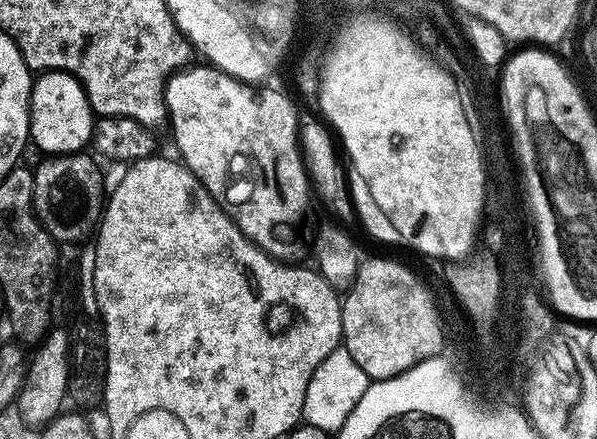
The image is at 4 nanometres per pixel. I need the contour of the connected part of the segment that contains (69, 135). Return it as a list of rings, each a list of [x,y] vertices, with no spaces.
[[[45,71],[33,82],[33,94],[29,100],[29,135],[32,144],[38,145],[45,155],[68,155],[79,153],[92,142],[95,114],[89,105],[85,89],[71,73]]]

